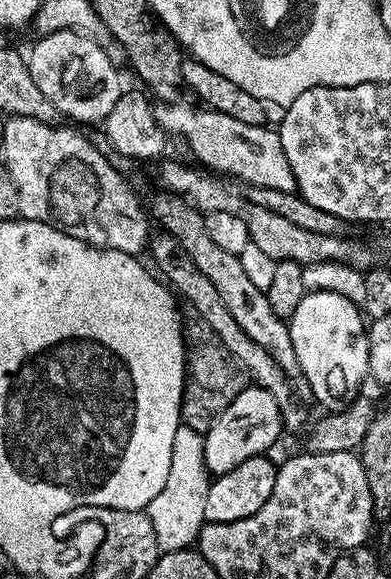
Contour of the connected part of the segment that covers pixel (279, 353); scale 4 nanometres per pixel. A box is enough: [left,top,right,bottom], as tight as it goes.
[149,195,301,378]

